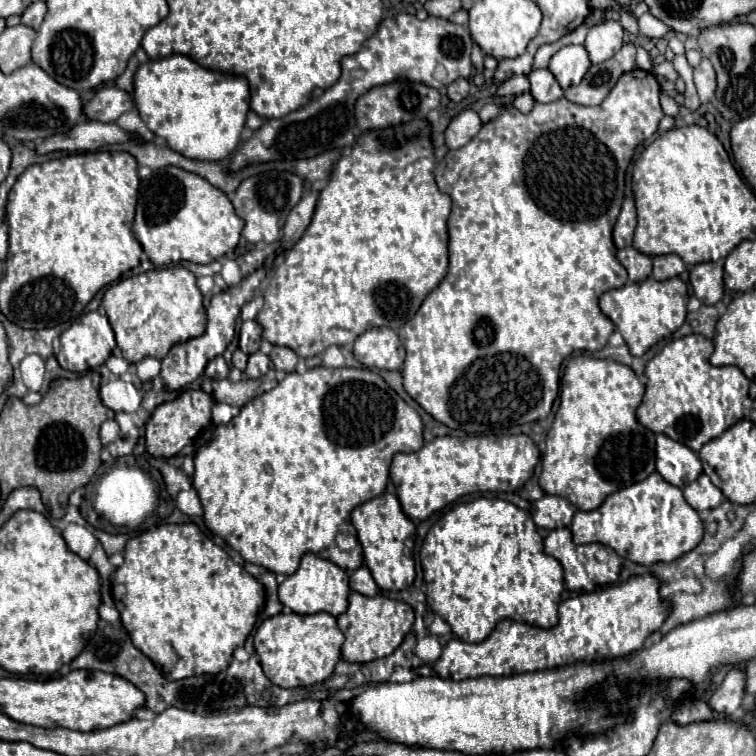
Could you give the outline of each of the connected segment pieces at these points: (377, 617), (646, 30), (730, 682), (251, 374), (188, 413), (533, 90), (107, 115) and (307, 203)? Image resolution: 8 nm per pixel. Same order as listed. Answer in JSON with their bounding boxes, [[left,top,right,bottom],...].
[[338,593,414,663],[638,13,670,39],[708,669,746,715],[244,351,270,379],[146,389,214,459],[528,69,562,103],[84,87,134,123],[282,191,318,249]]

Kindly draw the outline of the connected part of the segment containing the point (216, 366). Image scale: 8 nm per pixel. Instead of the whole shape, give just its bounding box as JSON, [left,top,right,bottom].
[206,355,230,379]

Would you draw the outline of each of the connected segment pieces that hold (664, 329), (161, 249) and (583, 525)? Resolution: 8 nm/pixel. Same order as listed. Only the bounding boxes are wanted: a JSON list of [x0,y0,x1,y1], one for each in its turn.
[[600,277,688,357],[132,167,244,267],[570,473,704,565]]

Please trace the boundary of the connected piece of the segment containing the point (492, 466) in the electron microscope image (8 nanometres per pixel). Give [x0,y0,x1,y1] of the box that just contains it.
[390,434,540,521]

